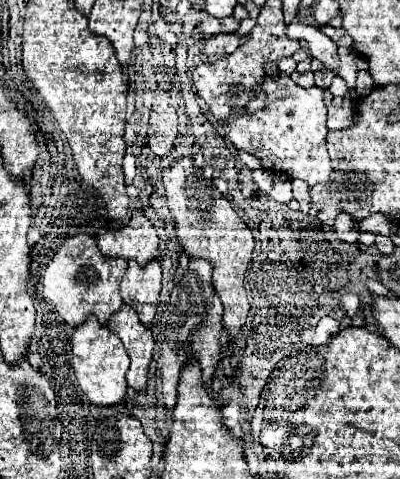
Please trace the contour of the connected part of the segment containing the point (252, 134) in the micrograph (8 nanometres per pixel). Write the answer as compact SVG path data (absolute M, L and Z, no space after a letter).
M277 73L263 78L263 91L267 93L265 109L227 122L224 126L227 139L237 149L261 159L261 167L267 171L293 169L293 179L303 179L309 187L329 183L337 171L331 167L331 159L325 149L327 107L323 105L323 89L299 87L289 75Z

